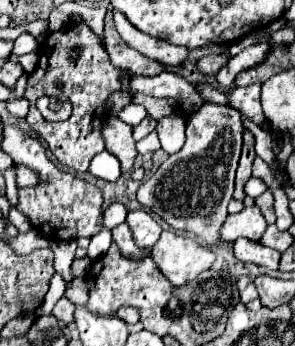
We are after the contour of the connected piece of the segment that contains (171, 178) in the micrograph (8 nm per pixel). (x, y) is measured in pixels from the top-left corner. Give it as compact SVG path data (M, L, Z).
M204 103L198 111L188 115L186 143L184 147L170 155L138 189L138 203L148 207L160 219L164 219L172 229L190 231L204 239L206 243L216 243L220 239L220 227L226 221L226 207L234 193L234 173L238 168L238 157L242 147L244 125L240 121L240 111L234 107L222 107L216 103Z

